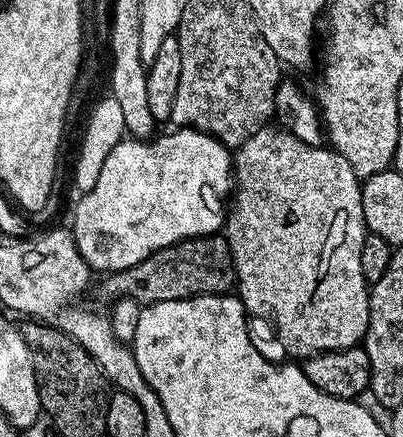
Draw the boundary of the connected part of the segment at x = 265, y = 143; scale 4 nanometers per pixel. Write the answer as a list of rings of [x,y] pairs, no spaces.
[[[266,126],[243,142],[235,152],[235,199],[227,212],[223,235],[229,242],[233,269],[237,272],[235,292],[241,305],[250,317],[258,316],[261,320],[270,320],[277,331],[277,340],[285,347],[286,357],[308,358],[320,352],[338,352],[344,348],[356,348],[364,341],[365,331],[369,325],[369,290],[370,285],[363,278],[363,266],[359,266],[359,250],[363,250],[363,242],[367,235],[363,218],[363,202],[361,201],[362,181],[357,171],[332,147],[312,148],[307,142],[299,142],[291,133],[280,126]]]

